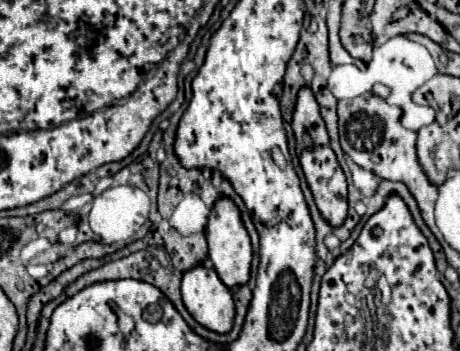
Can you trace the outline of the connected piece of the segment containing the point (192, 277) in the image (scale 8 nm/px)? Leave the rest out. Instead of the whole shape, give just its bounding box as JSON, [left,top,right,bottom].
[182,265,234,333]

